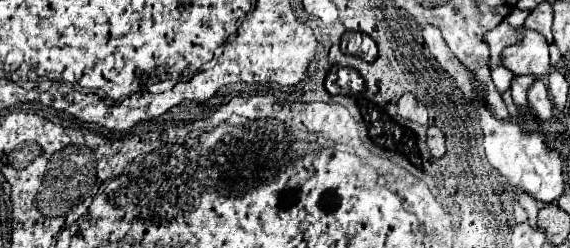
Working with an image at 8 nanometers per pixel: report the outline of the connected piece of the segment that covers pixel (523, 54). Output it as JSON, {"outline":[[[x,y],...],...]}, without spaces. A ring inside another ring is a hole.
{"outline":[[[523,28],[523,38],[515,46],[519,46],[519,50],[503,50],[503,66],[507,70],[535,78],[549,72],[549,46],[545,36]]]}

